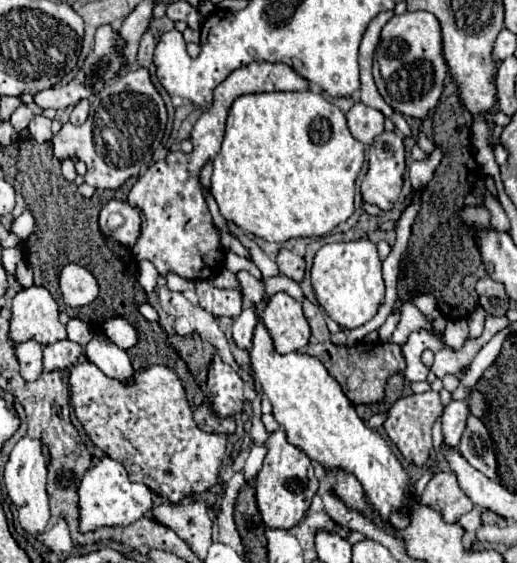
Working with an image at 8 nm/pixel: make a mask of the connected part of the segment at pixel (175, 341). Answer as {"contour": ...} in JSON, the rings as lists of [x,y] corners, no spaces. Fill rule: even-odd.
{"contour":[[[174,334],[174,336],[170,336],[170,344],[180,354],[180,358],[186,362],[194,380],[202,386],[206,382],[208,364],[212,362],[216,348],[210,342],[202,340],[198,334],[190,334],[190,336]]]}

